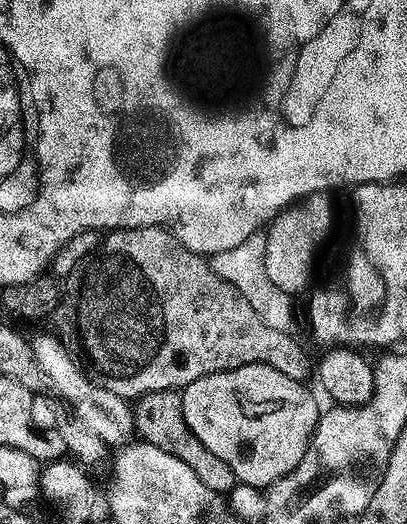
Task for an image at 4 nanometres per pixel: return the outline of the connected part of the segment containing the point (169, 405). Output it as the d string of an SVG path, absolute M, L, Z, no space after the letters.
M176 391L156 392L136 401L135 432L144 443L159 446L159 450L179 458L179 462L186 464L199 477L199 482L207 486L207 490L228 494L239 483L235 470L231 470L231 466L227 466L223 458L215 458L215 454L211 454L211 450L207 450L207 446L203 446L203 442L195 438L195 434L183 418L181 398Z

